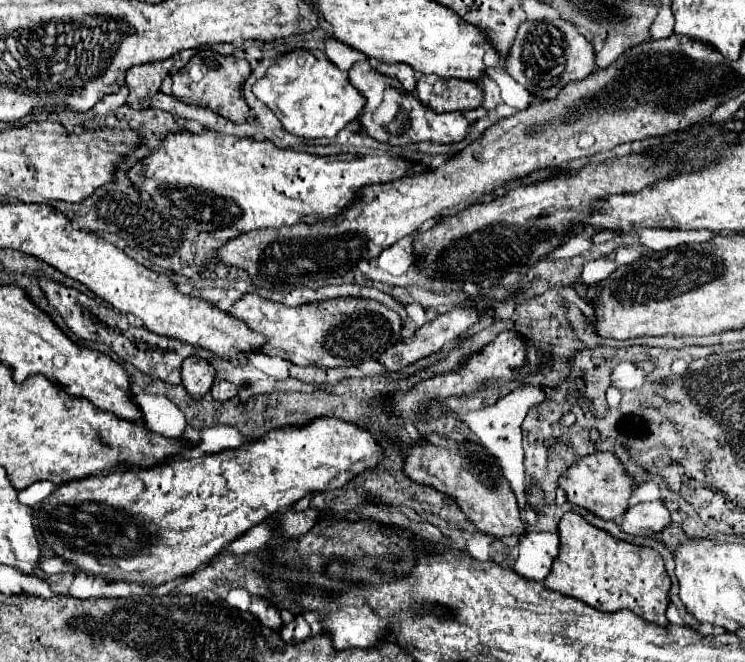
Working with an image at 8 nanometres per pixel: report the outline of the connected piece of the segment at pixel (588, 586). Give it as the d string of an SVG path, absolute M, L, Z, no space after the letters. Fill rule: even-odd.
M574 511L566 513L560 519L558 535L560 535L560 551L558 551L558 557L554 559L550 575L544 579L544 585L548 589L574 597L574 599L580 599L580 601L588 603L590 607L596 607L598 611L612 613L618 609L630 609L636 615L644 617L646 621L652 621L658 625L668 625L666 607L670 603L670 599L668 599L670 579L664 571L664 563L662 563L662 557L658 555L658 551L654 551L650 547L640 547L640 545L620 541L620 539L612 537L610 533L590 525L580 513L574 513Z

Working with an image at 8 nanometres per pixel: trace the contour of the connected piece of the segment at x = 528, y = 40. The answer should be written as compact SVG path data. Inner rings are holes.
M564 19L526 21L518 29L514 47L506 57L506 73L522 83L530 93L544 99L556 99L570 83L588 77L596 71L596 51L578 29Z

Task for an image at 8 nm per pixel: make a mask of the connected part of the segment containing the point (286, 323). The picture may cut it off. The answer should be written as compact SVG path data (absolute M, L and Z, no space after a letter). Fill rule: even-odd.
M246 293L232 303L228 313L244 321L252 331L266 337L260 353L270 357L278 355L294 365L358 367L368 359L378 359L382 351L398 343L402 329L402 319L392 309L362 297L328 299L320 303L286 307L282 303L262 299L260 295Z

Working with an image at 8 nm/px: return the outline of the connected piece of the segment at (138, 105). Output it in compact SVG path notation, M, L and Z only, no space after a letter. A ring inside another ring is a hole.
M166 59L162 63L146 63L130 67L126 71L126 85L130 89L128 105L134 109L148 109L150 99L160 93L160 85L166 75L170 75L174 61Z

